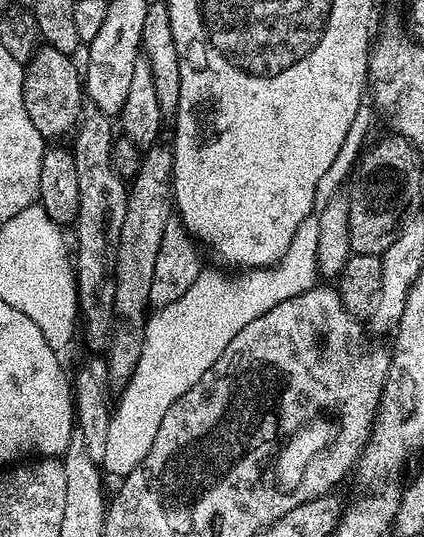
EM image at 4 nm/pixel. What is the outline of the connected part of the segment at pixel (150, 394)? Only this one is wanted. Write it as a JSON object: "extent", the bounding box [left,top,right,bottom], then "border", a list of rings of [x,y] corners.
{"extent":[102,215,320,478],"border":[[[318,215],[308,216],[298,226],[294,234],[294,242],[286,250],[286,254],[277,264],[266,268],[250,268],[239,273],[240,277],[236,281],[227,280],[224,276],[219,276],[216,272],[201,271],[200,277],[174,302],[170,302],[164,308],[159,309],[149,319],[144,326],[144,341],[142,342],[142,354],[138,358],[138,366],[134,366],[134,374],[130,381],[132,388],[132,405],[129,408],[111,409],[110,435],[106,438],[106,458],[102,465],[103,471],[108,472],[115,478],[123,478],[134,470],[150,454],[154,446],[154,437],[158,434],[158,429],[162,426],[162,418],[166,418],[166,410],[190,390],[218,362],[218,358],[230,346],[234,334],[242,330],[242,326],[247,326],[254,322],[254,318],[262,318],[266,310],[274,310],[278,302],[286,302],[286,298],[294,298],[306,290],[317,287],[320,276],[320,263],[318,262]]]}

